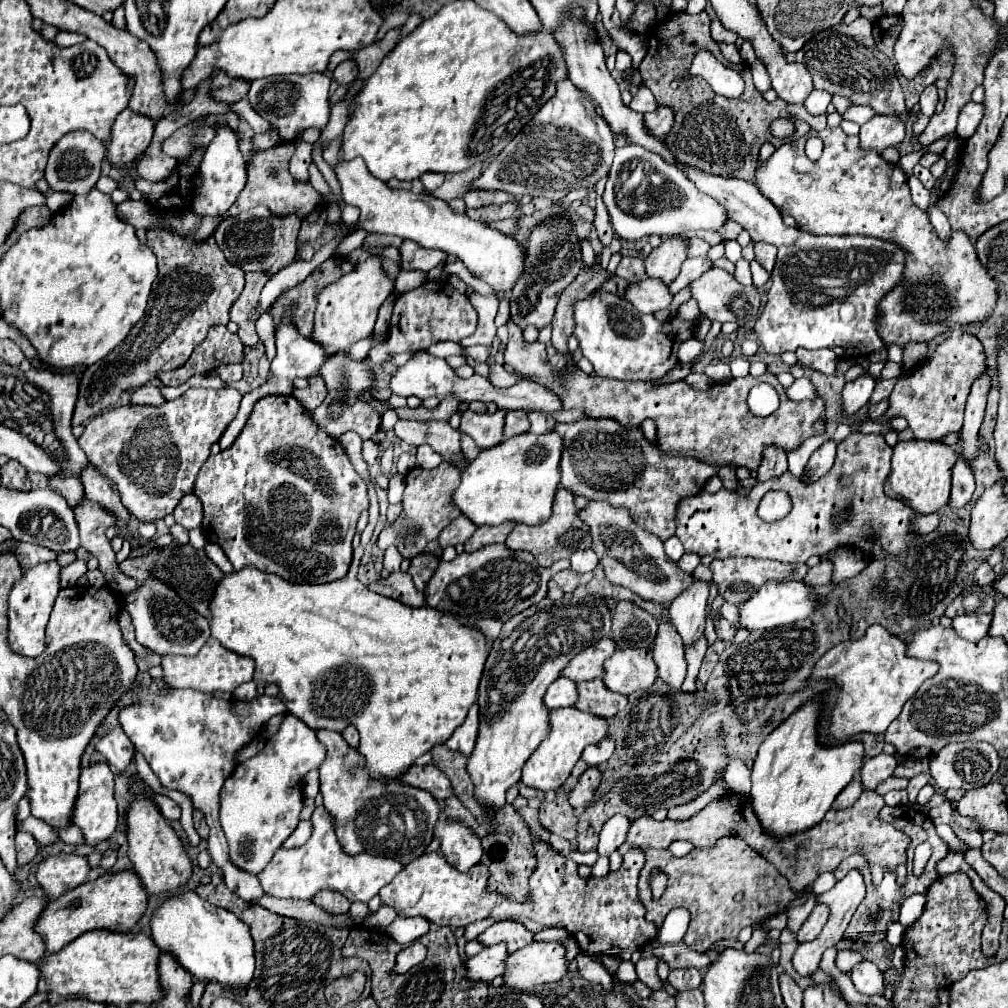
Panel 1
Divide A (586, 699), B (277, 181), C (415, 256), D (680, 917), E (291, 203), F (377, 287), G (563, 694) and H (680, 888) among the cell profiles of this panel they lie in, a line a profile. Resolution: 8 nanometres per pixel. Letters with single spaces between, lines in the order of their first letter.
A
B E
C
D
F
G
H

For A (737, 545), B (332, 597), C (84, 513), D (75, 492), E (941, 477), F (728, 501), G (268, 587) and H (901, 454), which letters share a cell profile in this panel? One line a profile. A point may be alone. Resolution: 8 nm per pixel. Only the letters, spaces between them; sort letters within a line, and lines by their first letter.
A F
B G
C
D
E H

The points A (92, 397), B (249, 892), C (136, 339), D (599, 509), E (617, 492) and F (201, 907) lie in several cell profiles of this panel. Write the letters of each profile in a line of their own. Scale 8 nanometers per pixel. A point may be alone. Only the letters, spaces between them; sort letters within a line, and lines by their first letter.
A C
B
D
E
F

